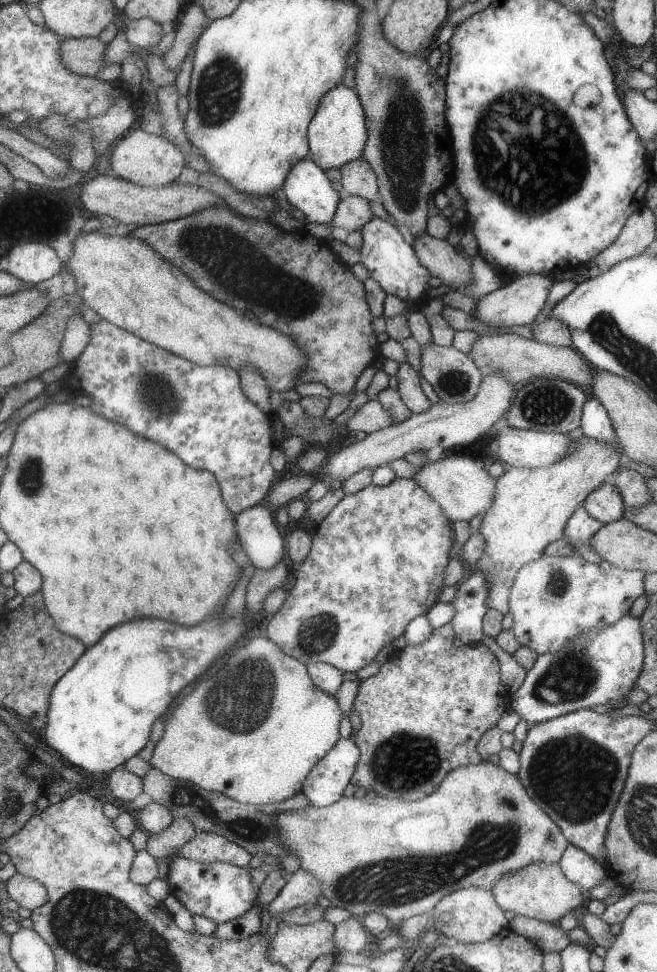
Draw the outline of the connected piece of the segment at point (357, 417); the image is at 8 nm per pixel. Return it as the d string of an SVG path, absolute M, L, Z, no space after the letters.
M377 399L368 400L345 422L345 428L350 435L361 430L369 434L391 425L391 414L377 402Z

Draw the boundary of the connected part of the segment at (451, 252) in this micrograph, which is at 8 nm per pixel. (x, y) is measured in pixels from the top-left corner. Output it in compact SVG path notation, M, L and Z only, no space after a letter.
M427 234L413 238L411 246L418 257L418 261L426 267L430 276L441 279L441 285L449 286L453 291L463 290L464 285L471 278L471 260L462 252L457 252L445 239L436 239Z

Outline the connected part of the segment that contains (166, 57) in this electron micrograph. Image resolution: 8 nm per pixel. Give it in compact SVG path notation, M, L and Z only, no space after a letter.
M192 3L179 18L180 22L175 23L177 29L169 51L160 57L167 69L171 70L174 70L175 66L187 56L193 41L196 41L204 30L203 20L207 17L201 7Z

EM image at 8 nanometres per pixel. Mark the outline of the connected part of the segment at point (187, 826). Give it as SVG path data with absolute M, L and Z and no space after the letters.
M174 818L173 822L163 828L159 834L149 834L145 850L155 860L167 860L177 856L177 850L191 840L197 833L193 824L187 818Z

